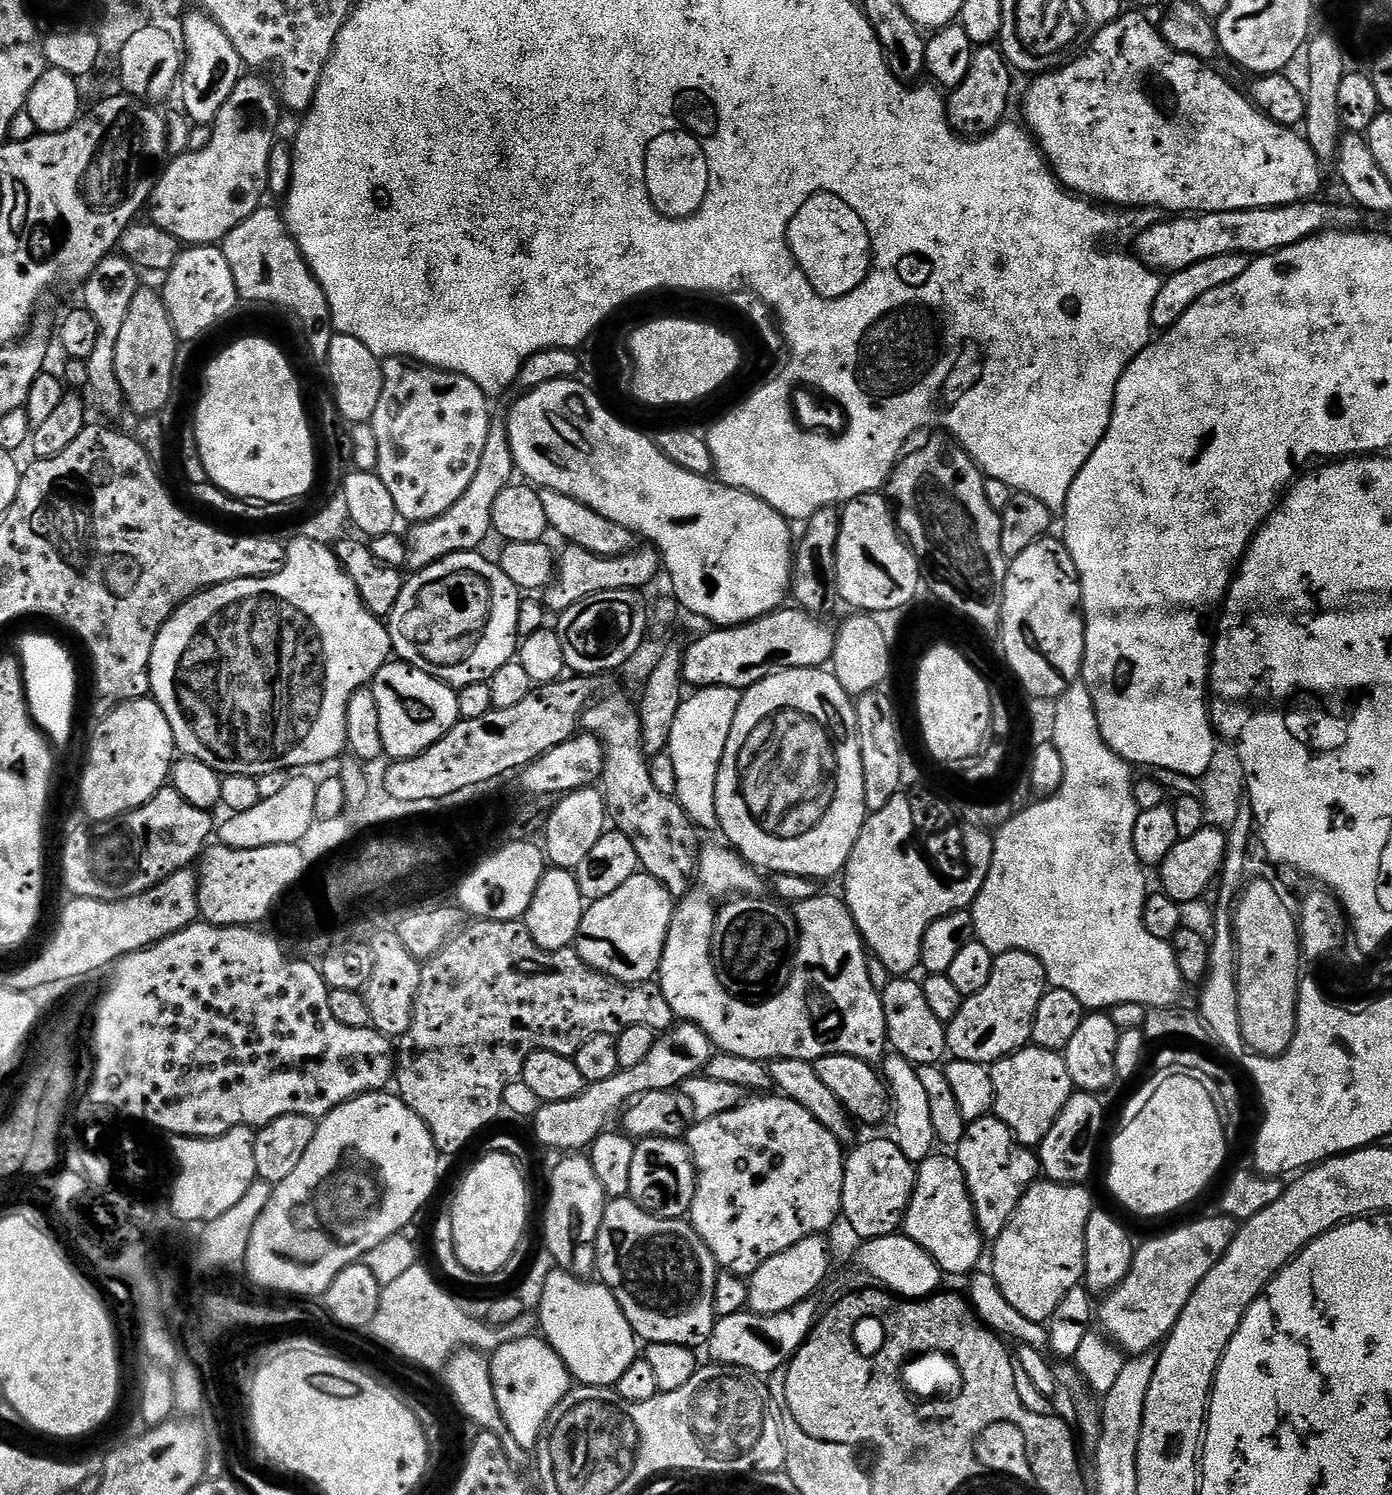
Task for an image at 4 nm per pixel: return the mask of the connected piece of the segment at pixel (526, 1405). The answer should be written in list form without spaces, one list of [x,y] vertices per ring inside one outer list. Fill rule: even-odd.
[[[536,1334],[521,1341],[507,1342],[491,1353],[490,1363],[494,1398],[498,1398],[498,1410],[506,1422],[508,1436],[525,1450],[535,1449],[550,1414],[573,1387],[568,1368],[547,1340]]]

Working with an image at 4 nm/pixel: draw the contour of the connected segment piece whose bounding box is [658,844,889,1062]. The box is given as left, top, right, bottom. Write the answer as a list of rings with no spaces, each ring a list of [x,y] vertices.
[[[712,844],[709,848],[704,846],[699,849],[694,883],[688,895],[675,905],[668,927],[658,983],[662,994],[666,994],[666,1002],[670,1002],[673,1017],[702,1029],[717,1053],[734,1054],[738,1058],[761,1062],[798,1058],[813,1062],[828,1055],[852,1055],[869,1062],[883,1061],[889,1041],[881,993],[872,985],[872,976],[868,973],[869,953],[860,939],[854,918],[848,913],[847,904],[839,895],[821,894],[806,898],[794,906],[795,931],[798,935],[790,957],[788,979],[779,991],[761,999],[761,1004],[747,1004],[747,999],[733,995],[724,988],[712,960],[712,931],[715,930],[717,905],[729,898],[759,897],[766,884],[760,881],[761,873],[743,856],[731,847],[723,847]]]

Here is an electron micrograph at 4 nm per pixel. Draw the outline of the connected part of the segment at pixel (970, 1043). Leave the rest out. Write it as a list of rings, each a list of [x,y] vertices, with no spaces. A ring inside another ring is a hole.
[[[1002,952],[994,959],[994,970],[990,974],[990,982],[978,990],[978,994],[965,999],[962,1010],[946,1026],[947,1051],[955,1059],[966,1062],[978,1062],[989,1066],[1004,1056],[1025,1047],[1032,1039],[1032,1023],[1034,1014],[1038,1010],[1038,1002],[1044,997],[1048,975],[1044,963],[1025,952]]]

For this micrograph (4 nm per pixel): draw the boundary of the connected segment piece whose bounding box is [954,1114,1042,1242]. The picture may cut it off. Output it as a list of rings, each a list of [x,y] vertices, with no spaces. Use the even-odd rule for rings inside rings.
[[[995,1115],[973,1120],[964,1129],[964,1137],[954,1148],[954,1159],[960,1163],[968,1183],[976,1224],[985,1241],[995,1242],[1006,1230],[1018,1202],[1032,1184],[1037,1183],[1042,1169],[1037,1153],[1019,1144],[1014,1134]]]

